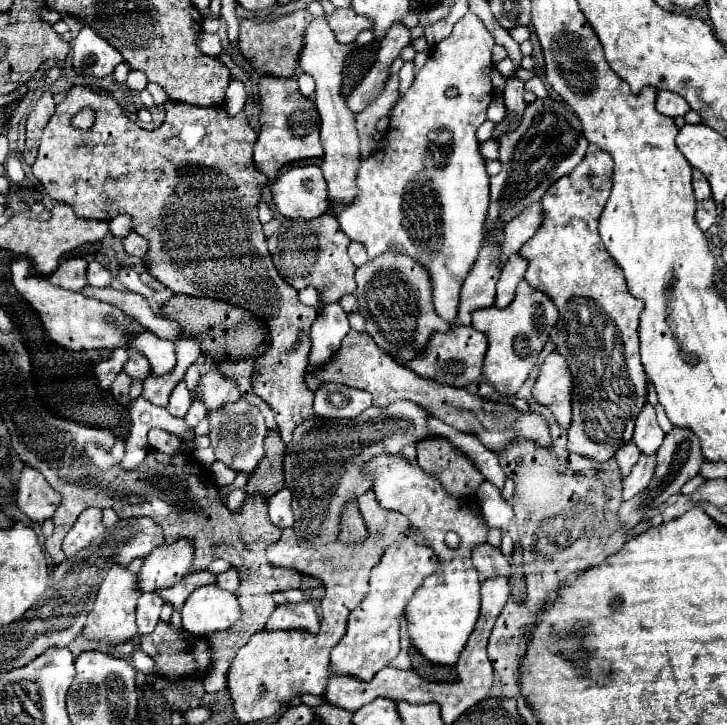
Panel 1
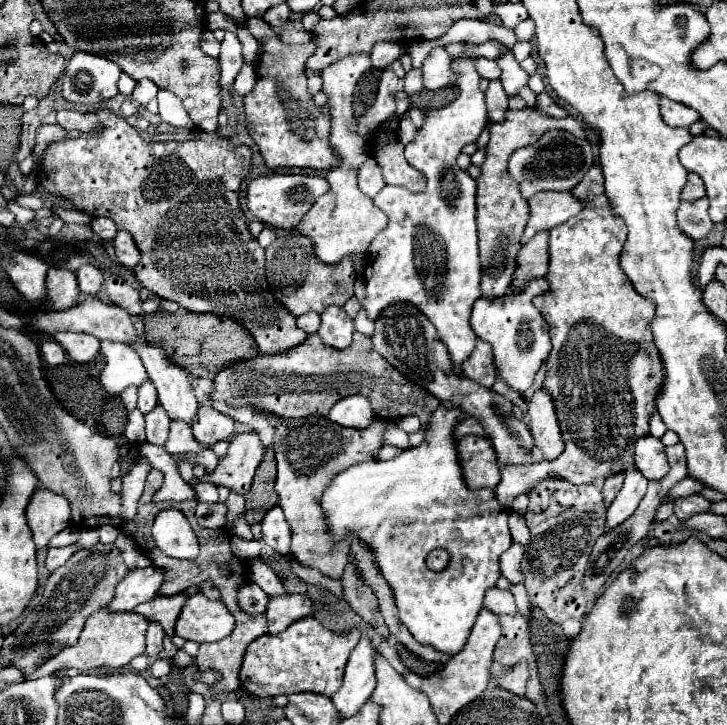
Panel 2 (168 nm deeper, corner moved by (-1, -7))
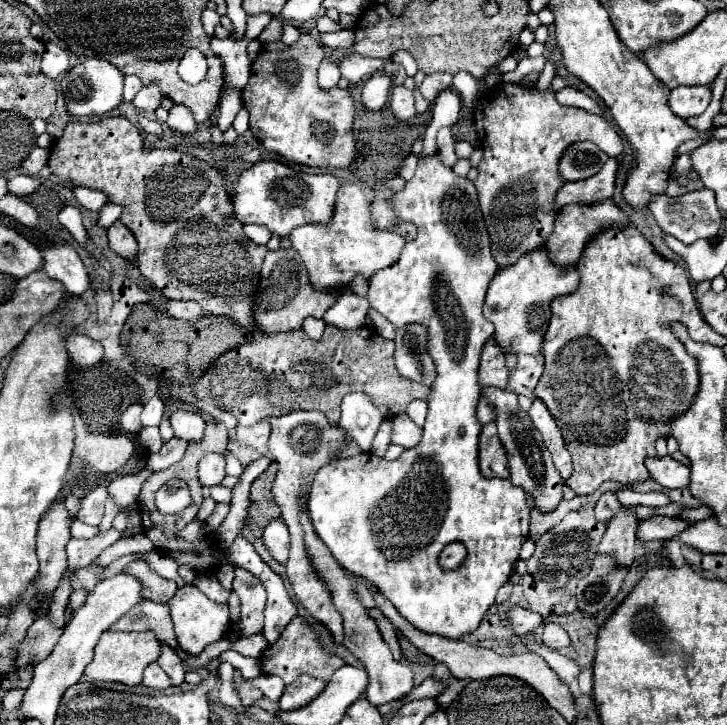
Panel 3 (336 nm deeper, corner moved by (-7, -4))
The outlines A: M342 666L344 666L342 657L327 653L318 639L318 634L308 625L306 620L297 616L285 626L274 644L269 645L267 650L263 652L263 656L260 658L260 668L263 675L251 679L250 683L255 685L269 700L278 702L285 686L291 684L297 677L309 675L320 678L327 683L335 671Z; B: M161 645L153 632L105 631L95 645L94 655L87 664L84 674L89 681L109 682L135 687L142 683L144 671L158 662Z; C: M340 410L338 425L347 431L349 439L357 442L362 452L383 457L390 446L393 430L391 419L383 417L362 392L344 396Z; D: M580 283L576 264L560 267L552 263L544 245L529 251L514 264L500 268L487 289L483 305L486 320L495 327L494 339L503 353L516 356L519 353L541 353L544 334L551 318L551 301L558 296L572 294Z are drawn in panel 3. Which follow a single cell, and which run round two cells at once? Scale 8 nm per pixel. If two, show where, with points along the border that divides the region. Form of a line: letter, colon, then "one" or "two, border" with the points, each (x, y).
A: two, border (263, 674), (276, 675), (285, 685)
B: one
C: two, border (385, 418), (377, 428), (370, 451)
D: one

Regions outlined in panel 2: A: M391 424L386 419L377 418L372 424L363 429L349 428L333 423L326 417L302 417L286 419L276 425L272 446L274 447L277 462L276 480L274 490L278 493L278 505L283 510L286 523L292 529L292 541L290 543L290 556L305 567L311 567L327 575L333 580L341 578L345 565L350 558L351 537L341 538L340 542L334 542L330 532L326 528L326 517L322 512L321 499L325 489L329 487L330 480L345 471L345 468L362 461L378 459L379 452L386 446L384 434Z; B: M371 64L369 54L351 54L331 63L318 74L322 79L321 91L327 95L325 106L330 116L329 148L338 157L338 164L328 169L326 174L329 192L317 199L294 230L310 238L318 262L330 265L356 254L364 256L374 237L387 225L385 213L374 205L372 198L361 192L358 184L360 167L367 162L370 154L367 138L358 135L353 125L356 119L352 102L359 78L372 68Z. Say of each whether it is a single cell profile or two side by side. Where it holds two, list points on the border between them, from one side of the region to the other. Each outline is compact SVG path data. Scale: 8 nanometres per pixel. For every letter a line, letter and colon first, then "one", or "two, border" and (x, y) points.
A: one
B: one

